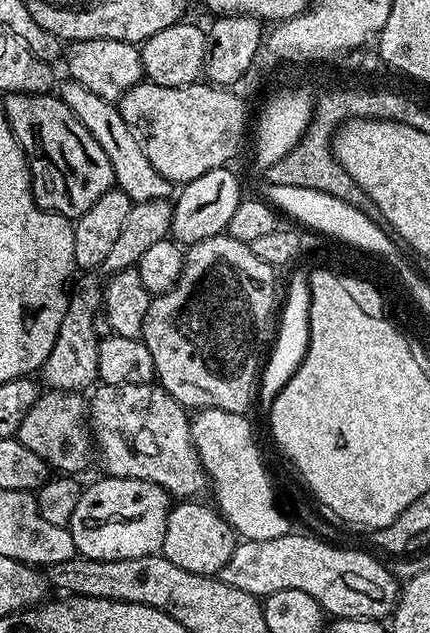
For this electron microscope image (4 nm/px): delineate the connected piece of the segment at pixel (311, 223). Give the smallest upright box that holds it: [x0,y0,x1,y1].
[262,183,399,263]

